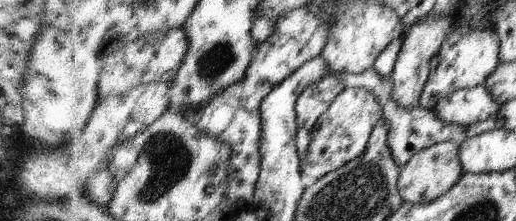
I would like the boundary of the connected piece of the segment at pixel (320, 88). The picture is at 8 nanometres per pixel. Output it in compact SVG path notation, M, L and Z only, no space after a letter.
M330 75L312 85L298 99L298 146L302 161L308 156L313 141L313 130L317 127L320 117L345 88L339 75Z

